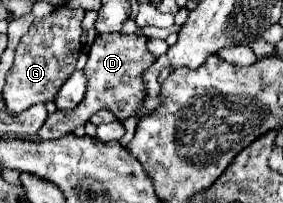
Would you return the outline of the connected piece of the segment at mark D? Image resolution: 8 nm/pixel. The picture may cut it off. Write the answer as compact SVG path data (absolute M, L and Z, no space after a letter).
M104 33L104 35L98 35L96 41L92 43L90 51L88 51L88 63L84 67L88 85L86 85L86 97L82 99L82 105L78 105L78 109L72 109L70 113L56 111L56 113L48 115L46 123L38 131L38 137L40 139L60 139L66 133L74 131L78 125L84 125L90 119L90 115L98 113L100 109L112 111L118 121L128 119L130 115L134 115L134 109L138 109L138 105L142 105L142 97L146 95L146 85L142 85L142 73L146 73L146 69L150 69L150 65L154 61L156 61L156 57L148 51L148 39L144 35L120 35L120 33Z

